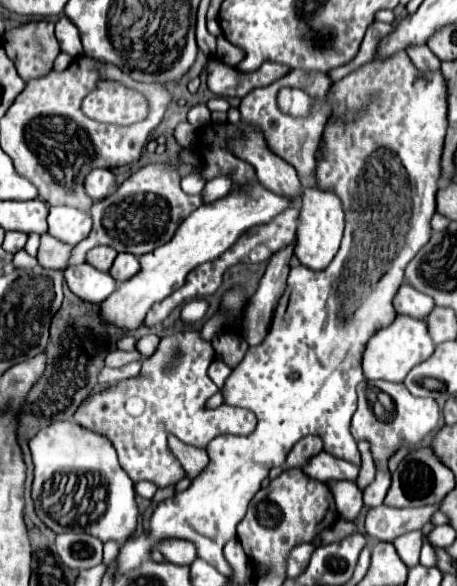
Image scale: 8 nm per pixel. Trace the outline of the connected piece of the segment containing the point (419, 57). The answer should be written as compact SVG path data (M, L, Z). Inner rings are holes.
M413 46L407 54L409 54L411 62L413 62L421 72L427 72L427 70L439 70L439 68L441 68L439 58L437 58L427 46Z

